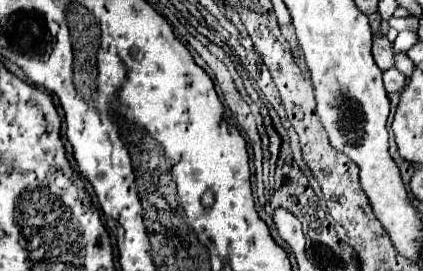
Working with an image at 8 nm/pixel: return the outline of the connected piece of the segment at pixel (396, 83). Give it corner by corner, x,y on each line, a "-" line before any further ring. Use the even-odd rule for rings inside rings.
391,68
391,70
383,72
383,84
385,84
387,94
399,92
399,90
403,90
403,86
405,86
405,76
403,76
397,68

